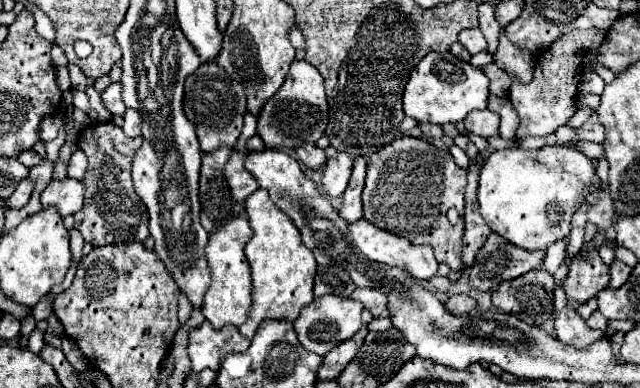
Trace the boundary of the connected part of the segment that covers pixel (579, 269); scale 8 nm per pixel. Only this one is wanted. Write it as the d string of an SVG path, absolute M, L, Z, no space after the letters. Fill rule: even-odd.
M599 230L579 254L569 256L569 274L561 282L567 298L579 304L597 296L609 284L609 266L599 256L599 244L605 242L605 230Z

